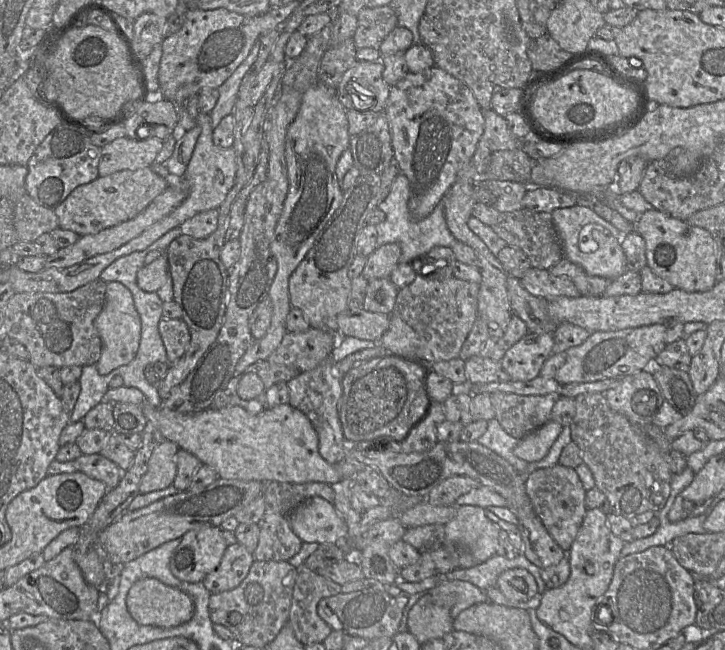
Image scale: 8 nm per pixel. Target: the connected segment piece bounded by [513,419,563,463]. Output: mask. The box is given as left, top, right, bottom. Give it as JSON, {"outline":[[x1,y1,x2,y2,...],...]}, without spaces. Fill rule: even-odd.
{"outline":[[549,420,543,426,520,439,513,450,516,457,526,462,535,462,544,458,562,431,562,425]]}

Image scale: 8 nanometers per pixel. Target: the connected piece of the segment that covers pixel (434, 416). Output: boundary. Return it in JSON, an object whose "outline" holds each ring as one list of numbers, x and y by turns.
{"outline":[[432,401,426,416,411,429,404,440,397,440,393,445,393,451,413,453,431,449,438,441,436,428,444,420,446,417,442,403]]}

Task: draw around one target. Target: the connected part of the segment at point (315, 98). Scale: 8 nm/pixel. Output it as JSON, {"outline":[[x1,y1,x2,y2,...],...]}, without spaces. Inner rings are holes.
{"outline":[[320,83,311,86,303,94,299,111,286,132,285,158,289,186,282,213,270,241,270,249,277,264,268,293,273,306,271,324,265,335,254,341,240,358,234,376,241,374,257,361,268,360,287,333,286,320,292,308,289,300,289,278,314,245,323,226,339,207,343,192,335,169,341,154,350,148,350,138,346,110,339,102,336,90]]}

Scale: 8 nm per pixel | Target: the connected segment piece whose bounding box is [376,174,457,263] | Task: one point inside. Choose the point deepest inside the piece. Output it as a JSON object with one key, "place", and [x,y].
{"place":[416,237]}

